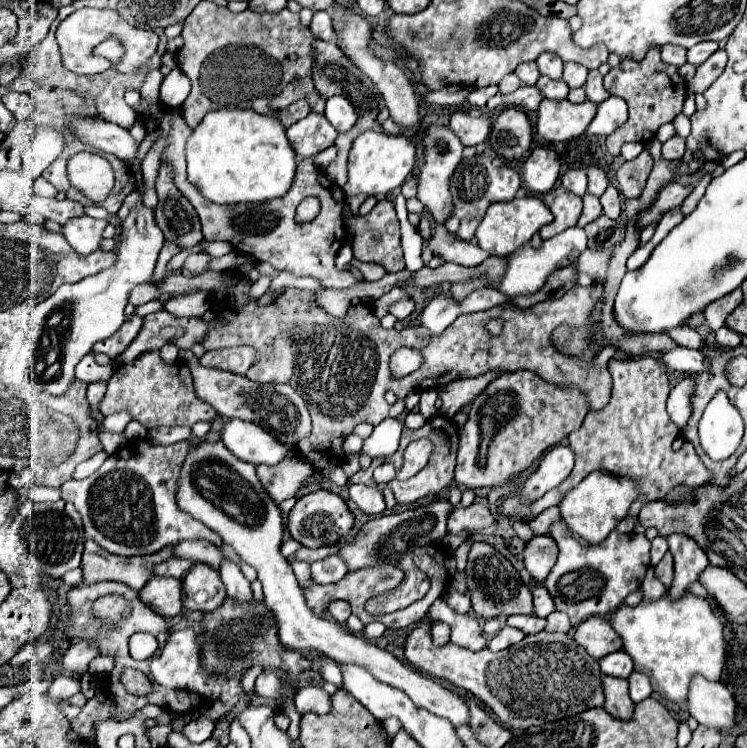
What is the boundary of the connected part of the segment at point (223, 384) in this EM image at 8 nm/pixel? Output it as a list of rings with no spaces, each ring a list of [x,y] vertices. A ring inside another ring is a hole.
[[[181,352],[179,358],[189,366],[191,374],[193,374],[195,396],[201,402],[211,404],[221,418],[225,418],[225,420],[239,418],[239,420],[253,422],[253,424],[261,426],[263,430],[271,432],[277,440],[285,442],[289,448],[295,446],[297,438],[305,438],[309,434],[311,418],[307,412],[307,406],[305,406],[303,398],[291,386],[287,386],[287,384],[275,384],[275,388],[273,388],[273,384],[261,386],[261,384],[251,382],[249,378],[233,374],[233,372],[203,368],[191,352]]]

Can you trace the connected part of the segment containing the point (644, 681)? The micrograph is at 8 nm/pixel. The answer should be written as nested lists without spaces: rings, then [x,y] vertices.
[[[633,672],[629,676],[629,694],[631,694],[631,700],[635,704],[641,702],[641,700],[645,700],[645,698],[649,698],[651,692],[653,692],[653,688],[651,688],[651,682],[649,682],[649,678],[645,674]]]

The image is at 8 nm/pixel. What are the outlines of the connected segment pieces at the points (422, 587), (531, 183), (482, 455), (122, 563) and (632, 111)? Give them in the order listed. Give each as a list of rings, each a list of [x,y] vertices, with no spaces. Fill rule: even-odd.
[[[445,500],[433,502],[429,506],[421,506],[415,510],[405,510],[401,514],[383,514],[377,516],[373,520],[369,520],[367,524],[363,524],[361,532],[355,536],[355,540],[347,542],[345,546],[339,548],[339,556],[345,560],[349,570],[361,570],[361,568],[369,568],[369,566],[381,566],[381,564],[391,564],[397,566],[405,572],[405,594],[391,594],[389,598],[389,606],[385,606],[387,614],[409,606],[413,600],[419,600],[427,594],[429,586],[427,586],[427,576],[423,572],[419,572],[413,564],[413,548],[417,546],[425,546],[425,544],[433,544],[443,540],[443,536],[447,534],[445,522],[447,516],[451,512],[451,504]],[[417,578],[421,578],[417,582]],[[419,588],[419,590],[417,590]]]
[[[535,148],[523,166],[523,182],[537,194],[549,192],[559,178],[559,156],[553,148]]]
[[[529,370],[503,372],[469,408],[469,418],[459,432],[455,482],[463,488],[493,488],[511,482],[533,460],[581,428],[589,404],[577,388],[559,388]]]
[[[85,540],[81,568],[87,584],[115,580],[131,586],[133,590],[141,590],[153,576],[153,568],[167,558],[173,558],[173,546],[167,546],[165,550],[159,550],[157,554],[149,554],[145,558],[117,558],[107,550],[101,550],[97,542]]]
[[[649,50],[641,62],[623,60],[619,68],[611,68],[605,76],[605,90],[623,98],[629,106],[627,122],[607,136],[607,150],[615,156],[625,142],[649,142],[657,134],[659,126],[671,122],[683,110],[683,100],[687,94],[685,80],[677,74],[677,66],[665,64],[659,50]]]

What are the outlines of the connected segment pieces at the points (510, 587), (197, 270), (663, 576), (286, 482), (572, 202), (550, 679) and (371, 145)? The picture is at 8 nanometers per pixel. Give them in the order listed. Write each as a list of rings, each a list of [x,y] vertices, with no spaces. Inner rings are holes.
[[[481,540],[473,542],[465,574],[467,574],[469,596],[473,602],[473,612],[477,614],[477,618],[491,620],[491,618],[497,618],[501,614],[505,614],[505,616],[511,616],[511,614],[533,616],[535,614],[531,590],[521,582],[513,564],[503,554],[499,554],[491,544],[481,542]]]
[[[199,252],[199,254],[189,256],[185,260],[183,268],[187,268],[187,272],[191,272],[191,274],[201,274],[201,272],[205,272],[209,268],[209,262],[211,262],[211,256],[205,254],[205,252]]]
[[[667,552],[661,562],[655,566],[655,576],[669,588],[671,586],[671,580],[673,580],[673,558],[671,554]]]
[[[297,454],[285,456],[285,460],[273,468],[271,466],[257,468],[257,476],[275,504],[281,504],[291,496],[297,496],[301,490],[301,482],[309,474],[311,466],[305,460],[297,458]]]
[[[563,192],[555,198],[555,202],[549,206],[551,208],[551,214],[555,216],[553,224],[547,224],[539,230],[541,238],[543,240],[549,240],[553,238],[555,234],[563,232],[565,228],[571,228],[577,224],[579,220],[579,214],[581,214],[581,208],[583,208],[583,202],[579,196],[575,196],[573,192]]]
[[[423,622],[409,632],[403,650],[405,660],[411,666],[471,692],[491,708],[507,728],[527,730],[531,726],[541,726],[543,722],[601,708],[605,702],[599,662],[591,658],[571,634],[539,632],[525,636],[521,644],[501,652],[491,652],[489,648],[473,652],[453,642],[443,646],[433,644],[431,624]]]
[[[367,130],[353,142],[349,152],[349,180],[343,186],[345,196],[379,196],[395,190],[405,182],[415,166],[415,146],[405,136],[385,136],[381,132]]]

